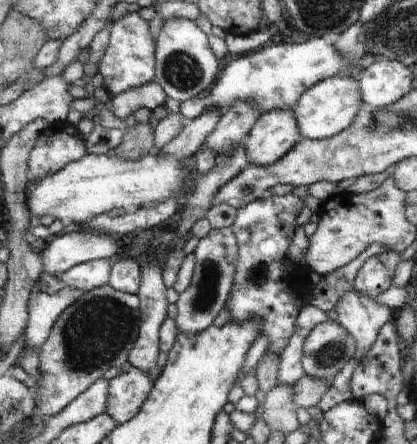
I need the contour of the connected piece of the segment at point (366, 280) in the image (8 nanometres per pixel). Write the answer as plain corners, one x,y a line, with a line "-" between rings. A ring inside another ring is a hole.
376,257
368,258
360,266
354,282
352,282
354,291
370,299
378,297
380,293
387,290
391,285
391,278
386,274
386,268

